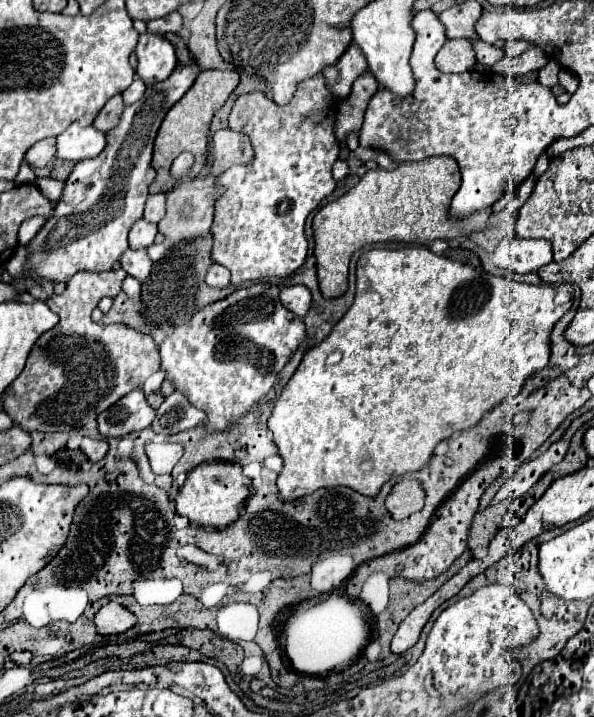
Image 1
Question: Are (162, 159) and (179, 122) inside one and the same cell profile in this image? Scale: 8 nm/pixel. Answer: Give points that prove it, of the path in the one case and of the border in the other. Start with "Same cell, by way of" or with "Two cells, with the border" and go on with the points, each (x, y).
Same cell, by way of (175, 141)

